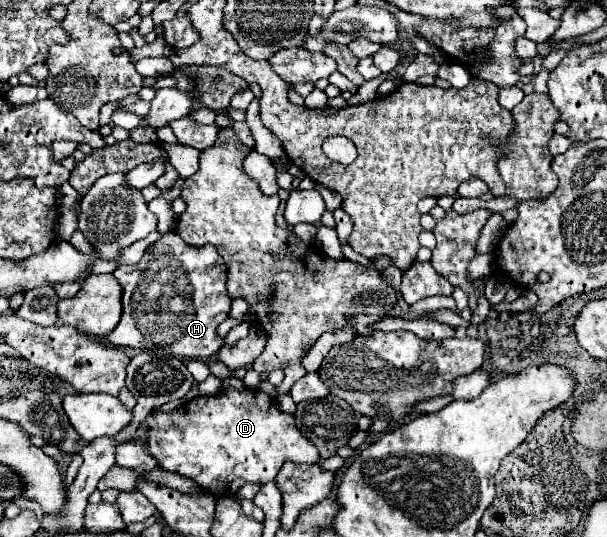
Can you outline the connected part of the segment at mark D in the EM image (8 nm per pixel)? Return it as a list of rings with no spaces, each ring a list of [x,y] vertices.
[[[231,387],[211,397],[199,395],[187,401],[183,407],[169,411],[169,413],[153,411],[139,425],[131,441],[141,441],[147,447],[147,453],[157,461],[161,469],[189,477],[207,493],[215,493],[217,497],[233,497],[245,483],[273,481],[285,461],[319,463],[321,459],[315,445],[311,445],[311,441],[307,441],[295,427],[293,415],[281,411],[277,407],[277,401],[259,389],[233,389]]]

